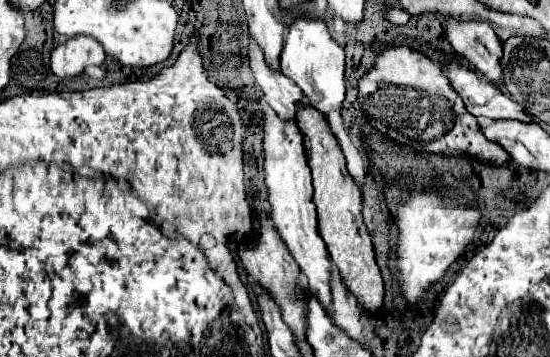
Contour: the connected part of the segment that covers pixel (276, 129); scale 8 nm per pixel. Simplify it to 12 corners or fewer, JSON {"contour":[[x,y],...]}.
{"contour":[[262,98],[272,220],[330,310],[330,260],[296,120]]}

